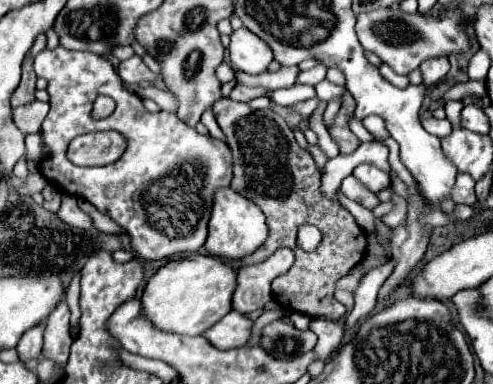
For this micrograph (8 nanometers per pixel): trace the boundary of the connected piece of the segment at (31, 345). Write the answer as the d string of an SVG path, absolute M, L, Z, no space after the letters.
M44 322L32 326L30 330L26 330L26 334L22 334L16 346L22 362L30 358L38 358L38 354L42 352L42 334L44 334Z

